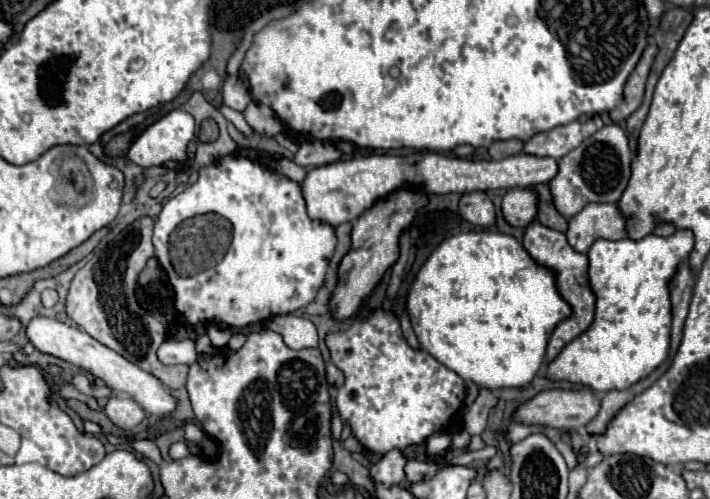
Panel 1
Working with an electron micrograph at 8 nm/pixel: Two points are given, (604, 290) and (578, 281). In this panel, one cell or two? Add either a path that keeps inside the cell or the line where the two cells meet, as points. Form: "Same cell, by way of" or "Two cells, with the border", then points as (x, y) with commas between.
Two cells, with the border (555, 358), (557, 358), (561, 350), (569, 342), (572, 342), (589, 329), (595, 317), (596, 296), (590, 285), (588, 273), (589, 259), (586, 254)

